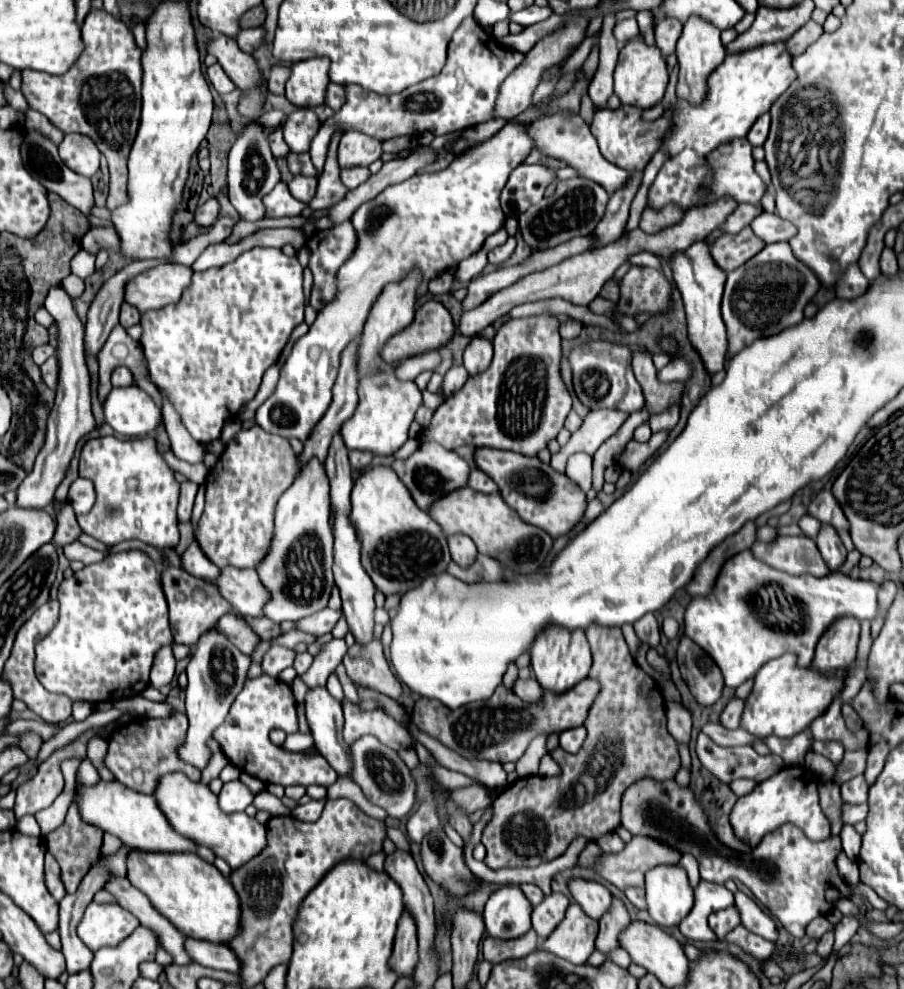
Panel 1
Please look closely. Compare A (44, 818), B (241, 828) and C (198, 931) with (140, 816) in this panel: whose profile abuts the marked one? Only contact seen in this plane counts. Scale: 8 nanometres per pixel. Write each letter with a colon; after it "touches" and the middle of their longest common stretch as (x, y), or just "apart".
A: touches (74, 793)
B: touches (171, 823)
C: touches (163, 852)

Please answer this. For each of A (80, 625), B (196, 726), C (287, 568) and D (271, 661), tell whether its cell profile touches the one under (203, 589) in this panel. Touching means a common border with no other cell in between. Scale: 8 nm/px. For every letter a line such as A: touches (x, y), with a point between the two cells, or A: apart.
A: touches (167, 606)
B: touches (201, 636)
C: apart
D: apart

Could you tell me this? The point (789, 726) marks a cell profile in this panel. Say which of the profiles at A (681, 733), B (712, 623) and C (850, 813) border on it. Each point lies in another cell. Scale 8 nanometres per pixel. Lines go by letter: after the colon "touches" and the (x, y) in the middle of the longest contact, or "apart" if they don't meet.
A: apart
B: touches (780, 656)
C: apart

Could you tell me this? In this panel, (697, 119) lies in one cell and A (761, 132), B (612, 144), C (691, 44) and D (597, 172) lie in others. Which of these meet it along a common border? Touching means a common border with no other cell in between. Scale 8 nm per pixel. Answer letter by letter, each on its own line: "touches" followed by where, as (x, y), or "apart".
A: touches (754, 122)
B: touches (662, 135)
C: touches (706, 84)
D: apart

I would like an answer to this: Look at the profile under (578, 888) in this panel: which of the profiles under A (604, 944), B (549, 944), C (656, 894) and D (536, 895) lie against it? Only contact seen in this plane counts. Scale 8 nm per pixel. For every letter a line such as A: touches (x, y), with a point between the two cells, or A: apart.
A: touches (608, 910)
B: touches (585, 912)
C: apart
D: apart

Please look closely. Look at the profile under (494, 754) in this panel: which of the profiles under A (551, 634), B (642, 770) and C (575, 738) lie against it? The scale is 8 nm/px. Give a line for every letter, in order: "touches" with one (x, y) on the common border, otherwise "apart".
A: touches (566, 690)
B: touches (592, 702)
C: touches (571, 728)

